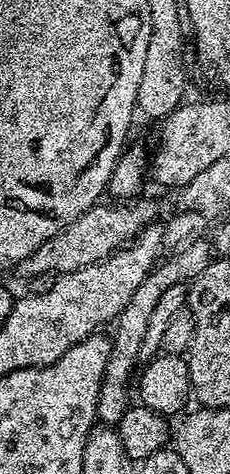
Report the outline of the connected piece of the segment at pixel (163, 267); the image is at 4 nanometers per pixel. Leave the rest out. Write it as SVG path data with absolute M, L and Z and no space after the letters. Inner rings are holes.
M201 238L191 240L186 246L172 251L170 255L171 257L167 261L164 259L162 262L156 263L152 272L145 278L145 282L141 282L141 286L137 286L137 290L133 290L133 298L129 298L125 310L121 310L121 314L113 321L115 332L110 333L111 353L105 366L95 411L100 425L117 426L132 403L133 377L141 364L139 358L141 342L145 342L145 330L149 330L149 318L153 318L153 310L157 310L157 302L161 302L161 294L165 294L165 290L169 290L169 286L187 284L200 276L211 265L213 259L213 252L208 241L206 244Z

